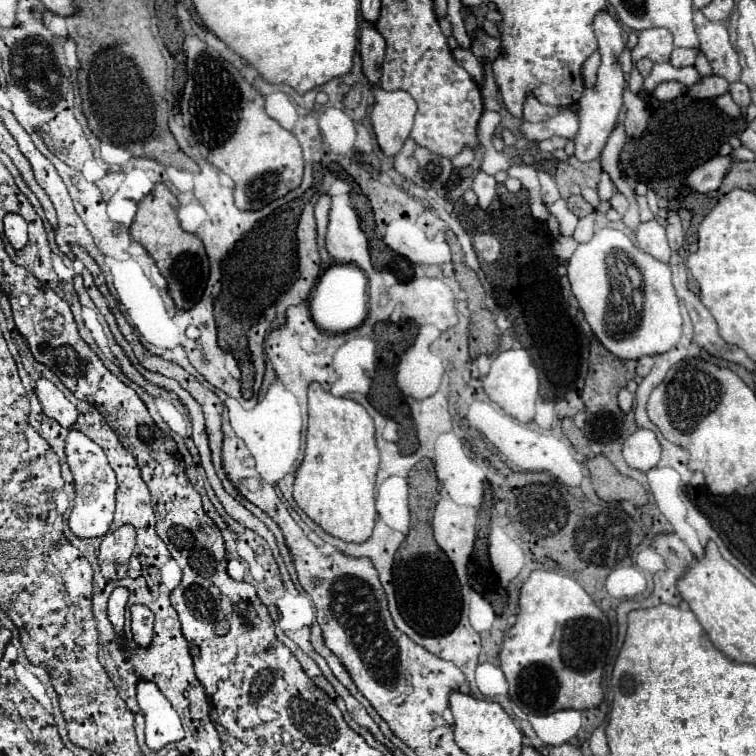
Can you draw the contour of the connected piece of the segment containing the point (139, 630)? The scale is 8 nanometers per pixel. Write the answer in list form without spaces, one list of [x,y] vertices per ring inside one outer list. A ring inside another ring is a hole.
[[[143,604],[131,606],[131,630],[139,646],[147,646],[153,638],[154,614]]]

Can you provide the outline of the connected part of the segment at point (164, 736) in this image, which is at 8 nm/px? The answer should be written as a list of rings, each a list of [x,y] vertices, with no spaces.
[[[139,682],[137,702],[145,714],[145,736],[151,750],[159,750],[165,744],[177,742],[183,738],[183,726],[171,704],[151,682]]]

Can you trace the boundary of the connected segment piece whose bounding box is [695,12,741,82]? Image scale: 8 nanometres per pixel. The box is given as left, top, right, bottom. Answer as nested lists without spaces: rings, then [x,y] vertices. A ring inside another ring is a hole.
[[[695,12],[695,18],[701,38],[701,52],[707,56],[713,72],[729,82],[739,80],[741,68],[727,28],[723,24],[703,24],[701,12]]]

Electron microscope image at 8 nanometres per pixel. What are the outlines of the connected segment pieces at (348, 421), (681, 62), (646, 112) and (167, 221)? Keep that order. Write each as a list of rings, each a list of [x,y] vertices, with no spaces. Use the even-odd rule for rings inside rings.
[[[311,384],[305,460],[297,470],[293,486],[293,498],[299,508],[335,538],[355,544],[369,540],[377,520],[377,468],[379,450],[375,446],[375,426],[367,410],[349,398],[335,398],[319,384]]]
[[[675,48],[671,52],[671,60],[669,64],[673,68],[683,68],[683,66],[691,66],[695,62],[695,56],[697,56],[697,50],[691,50],[691,48]]]
[[[627,88],[623,92],[623,104],[627,106],[627,120],[625,120],[625,132],[629,138],[633,136],[641,136],[647,128],[651,110],[647,106],[645,100],[637,98],[635,94],[631,94]]]
[[[157,184],[153,192],[147,194],[137,204],[137,216],[129,234],[155,260],[159,272],[167,280],[169,296],[173,298],[175,306],[181,310],[191,310],[197,304],[197,294],[201,300],[205,292],[205,286],[209,280],[209,260],[207,260],[203,242],[195,234],[181,230],[177,220],[177,208],[179,208],[179,202],[173,196],[173,192],[165,184]]]

